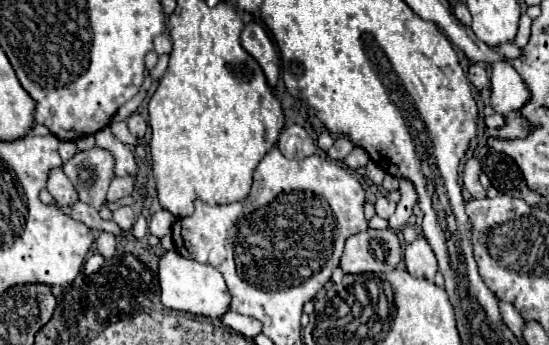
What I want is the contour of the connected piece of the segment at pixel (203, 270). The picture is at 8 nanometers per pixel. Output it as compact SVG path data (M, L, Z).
M170 250L160 258L158 276L160 276L160 288L162 288L162 304L166 308L190 312L196 316L208 316L208 318L220 318L230 308L232 296L226 288L226 282L222 274L208 264L188 260L180 256L176 250Z

